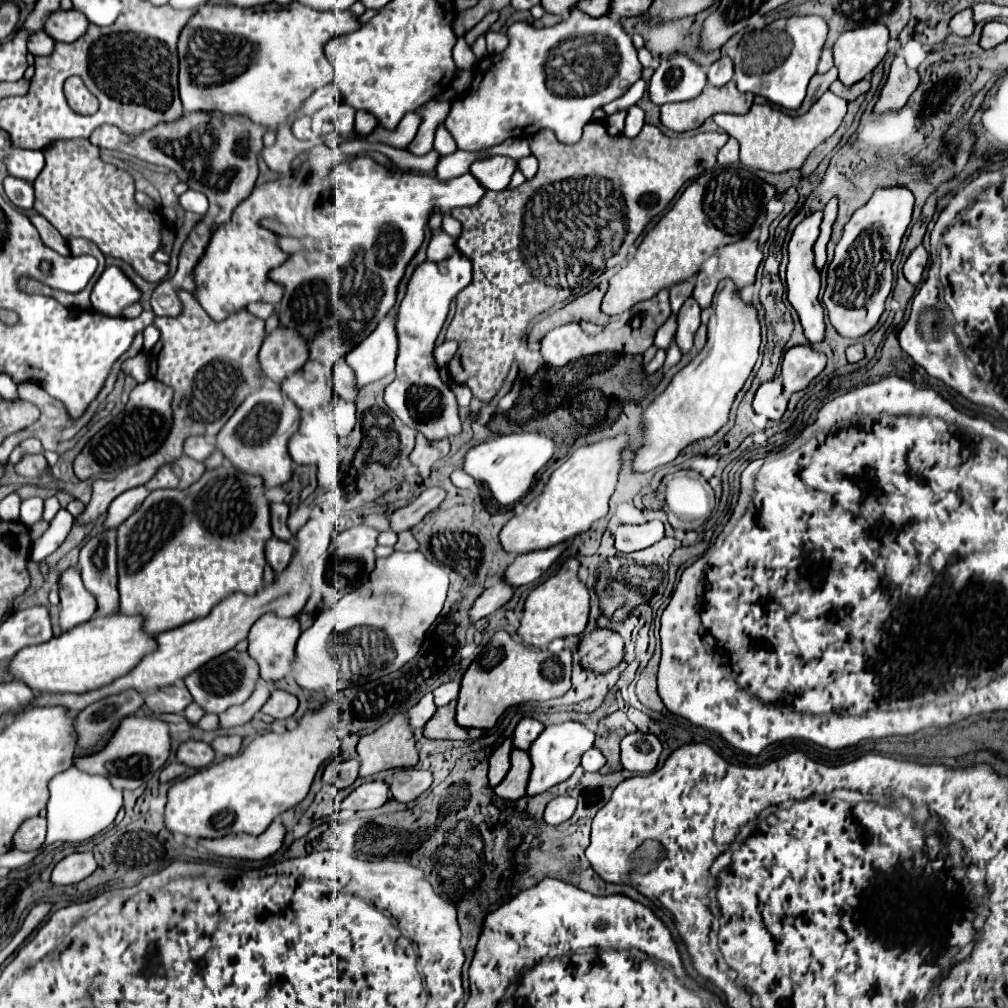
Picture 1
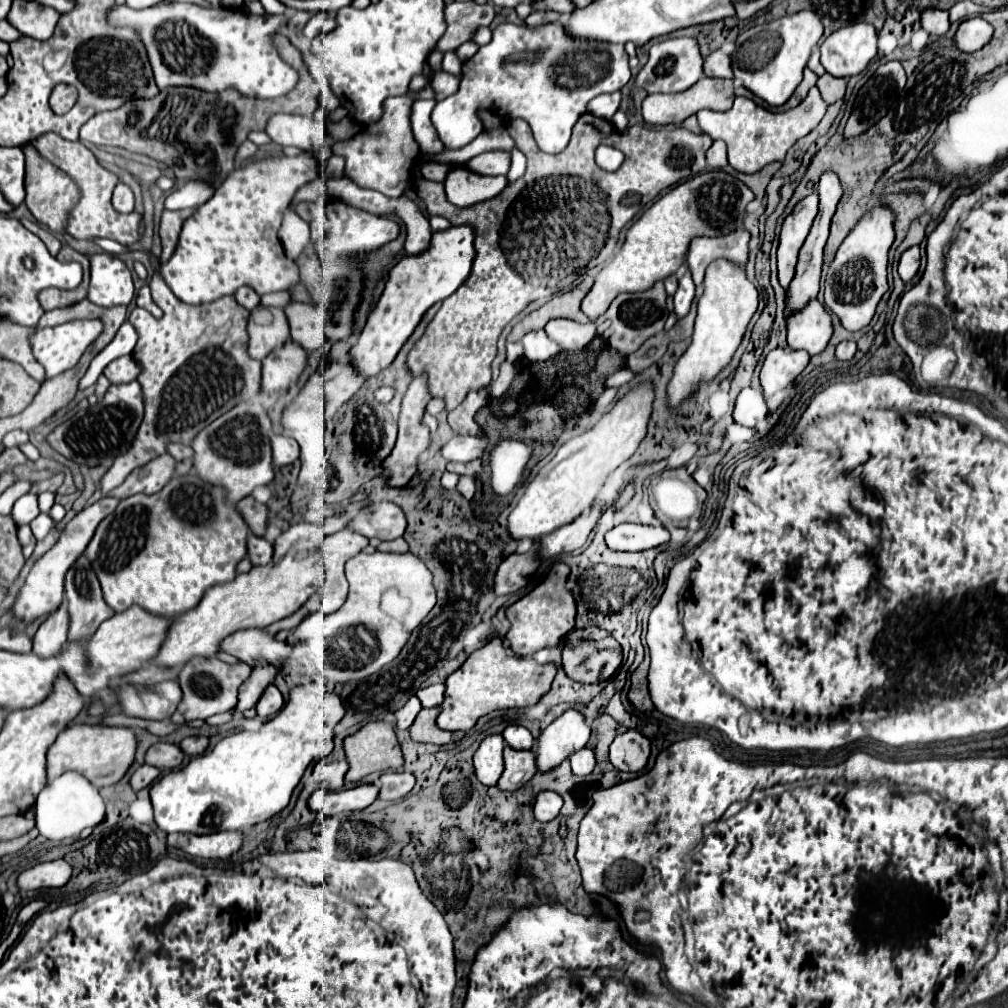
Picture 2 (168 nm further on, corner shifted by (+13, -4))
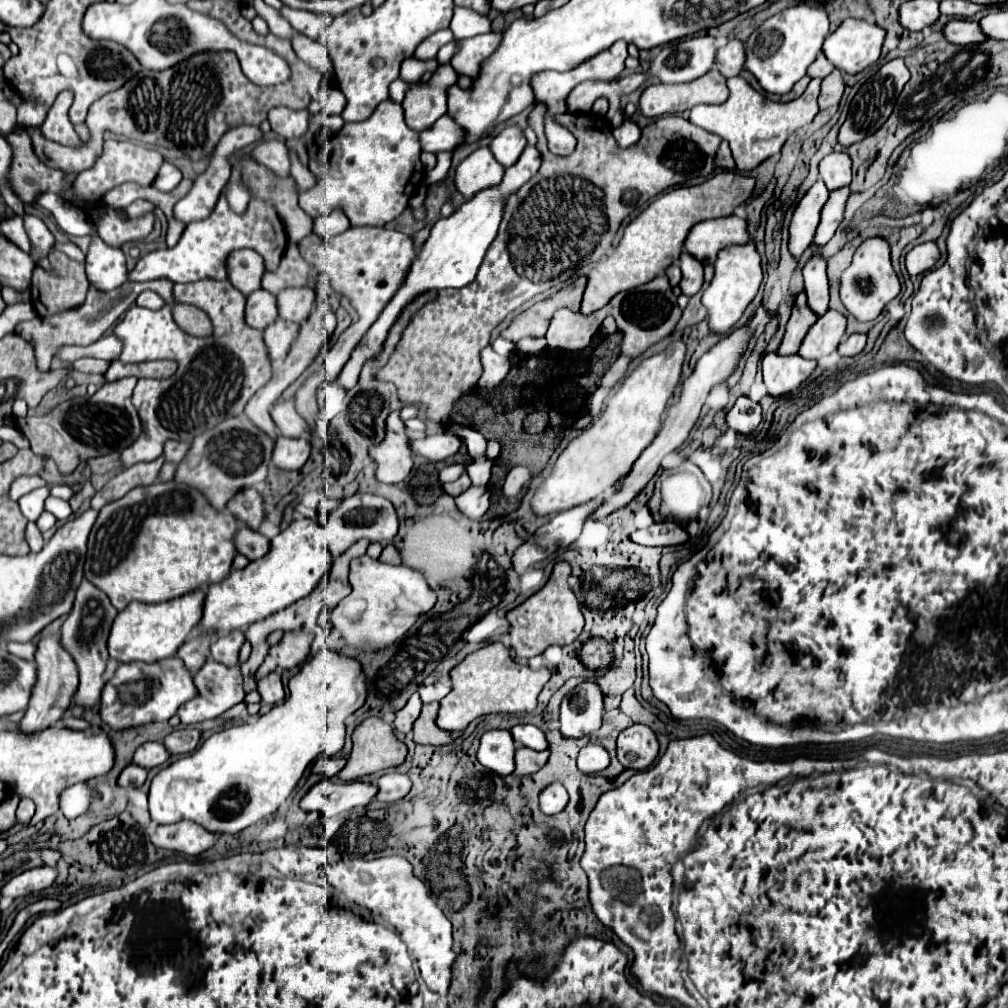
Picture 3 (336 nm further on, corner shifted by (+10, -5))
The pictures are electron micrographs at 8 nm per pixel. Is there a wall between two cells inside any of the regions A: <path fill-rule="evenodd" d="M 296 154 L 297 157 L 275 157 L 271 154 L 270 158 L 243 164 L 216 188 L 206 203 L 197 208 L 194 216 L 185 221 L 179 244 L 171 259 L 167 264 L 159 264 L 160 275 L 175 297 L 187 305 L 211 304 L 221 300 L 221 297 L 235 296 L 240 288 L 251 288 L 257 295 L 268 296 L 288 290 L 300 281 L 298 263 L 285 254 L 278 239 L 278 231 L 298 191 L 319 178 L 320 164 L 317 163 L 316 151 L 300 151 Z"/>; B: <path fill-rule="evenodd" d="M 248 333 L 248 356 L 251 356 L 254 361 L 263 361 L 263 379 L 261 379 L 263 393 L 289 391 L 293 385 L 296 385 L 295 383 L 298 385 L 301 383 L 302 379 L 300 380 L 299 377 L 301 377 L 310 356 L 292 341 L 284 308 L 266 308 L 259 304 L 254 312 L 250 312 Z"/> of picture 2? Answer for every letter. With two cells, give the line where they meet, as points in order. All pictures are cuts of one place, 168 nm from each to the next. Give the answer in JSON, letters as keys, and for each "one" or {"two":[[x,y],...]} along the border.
{"A":"one","B":{"two":[[291,339],[288,343],[277,348],[263,361]]}}

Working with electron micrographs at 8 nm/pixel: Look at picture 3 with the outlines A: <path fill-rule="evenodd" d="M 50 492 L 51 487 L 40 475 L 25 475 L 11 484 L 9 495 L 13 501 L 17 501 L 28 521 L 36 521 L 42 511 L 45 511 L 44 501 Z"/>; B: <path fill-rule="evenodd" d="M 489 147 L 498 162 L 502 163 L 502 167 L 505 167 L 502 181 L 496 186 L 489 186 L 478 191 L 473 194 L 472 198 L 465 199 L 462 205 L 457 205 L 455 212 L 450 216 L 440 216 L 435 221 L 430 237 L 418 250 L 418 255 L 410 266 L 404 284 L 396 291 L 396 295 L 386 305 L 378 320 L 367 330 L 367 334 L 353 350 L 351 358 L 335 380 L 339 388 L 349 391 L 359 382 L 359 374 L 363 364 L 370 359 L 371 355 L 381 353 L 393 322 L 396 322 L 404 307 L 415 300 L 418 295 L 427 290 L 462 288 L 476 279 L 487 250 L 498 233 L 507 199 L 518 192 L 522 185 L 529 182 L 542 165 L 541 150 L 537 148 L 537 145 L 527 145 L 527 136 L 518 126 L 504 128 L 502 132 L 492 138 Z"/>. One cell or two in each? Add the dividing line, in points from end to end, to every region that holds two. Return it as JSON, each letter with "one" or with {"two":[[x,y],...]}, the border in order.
{"A":{"two":[[46,485],[32,489],[22,495],[17,501]]},"B":{"two":[[527,145],[514,163],[505,169]]}}

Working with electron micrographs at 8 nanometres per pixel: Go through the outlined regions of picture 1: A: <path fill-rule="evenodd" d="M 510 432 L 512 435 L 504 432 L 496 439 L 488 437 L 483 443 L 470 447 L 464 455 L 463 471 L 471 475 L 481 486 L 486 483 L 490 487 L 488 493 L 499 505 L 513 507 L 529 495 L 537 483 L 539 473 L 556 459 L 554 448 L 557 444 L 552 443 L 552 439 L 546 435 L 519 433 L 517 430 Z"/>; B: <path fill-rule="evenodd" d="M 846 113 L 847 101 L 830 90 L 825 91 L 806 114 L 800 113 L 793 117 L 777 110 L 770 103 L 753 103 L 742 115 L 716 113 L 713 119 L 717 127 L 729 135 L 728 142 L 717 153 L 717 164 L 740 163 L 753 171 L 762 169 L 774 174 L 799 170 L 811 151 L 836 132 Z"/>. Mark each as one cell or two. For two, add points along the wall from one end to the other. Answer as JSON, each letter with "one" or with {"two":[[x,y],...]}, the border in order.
{"A":"one","B":{"two":[[729,138],[732,137],[738,144],[739,162]]}}

